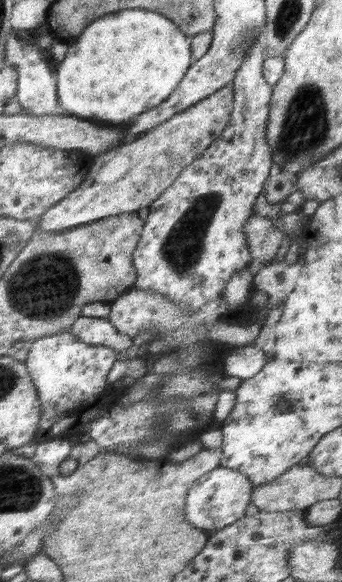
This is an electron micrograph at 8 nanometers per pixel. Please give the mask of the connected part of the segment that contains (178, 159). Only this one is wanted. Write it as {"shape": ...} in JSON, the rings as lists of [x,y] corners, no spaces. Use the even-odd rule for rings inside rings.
{"shape":[[[230,83],[219,89],[218,92],[213,93],[212,96],[205,97],[200,103],[194,104],[192,108],[177,113],[165,124],[141,133],[130,143],[122,143],[117,148],[93,157],[86,180],[70,196],[66,196],[64,200],[53,205],[44,215],[36,219],[37,231],[64,231],[65,229],[110,217],[112,214],[132,213],[137,212],[141,207],[149,207],[161,193],[164,193],[174,183],[180,172],[197,157],[200,157],[206,151],[206,148],[217,139],[224,127],[228,126],[234,101],[235,89]]]}

